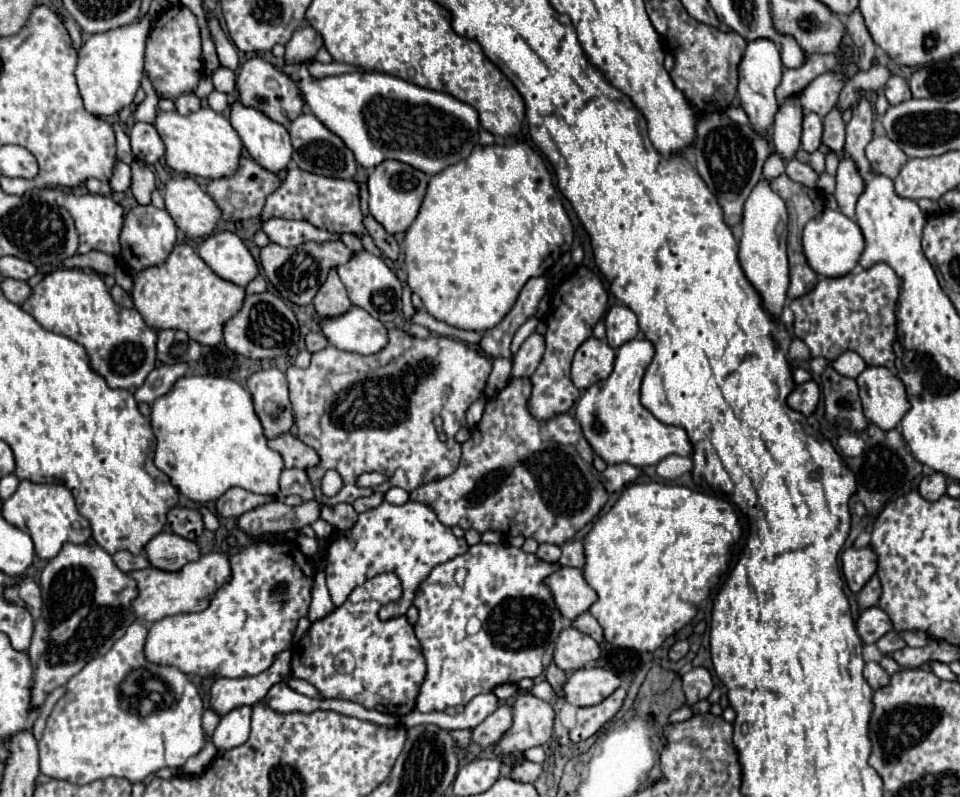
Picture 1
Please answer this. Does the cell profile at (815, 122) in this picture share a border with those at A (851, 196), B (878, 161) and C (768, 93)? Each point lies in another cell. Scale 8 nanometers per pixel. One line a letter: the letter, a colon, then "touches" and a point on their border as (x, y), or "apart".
A: apart
B: apart
C: apart

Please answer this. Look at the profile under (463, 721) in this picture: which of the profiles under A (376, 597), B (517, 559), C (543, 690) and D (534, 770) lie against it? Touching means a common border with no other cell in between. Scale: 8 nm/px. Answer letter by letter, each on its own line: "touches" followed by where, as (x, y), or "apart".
A: touches (408, 712)
B: touches (476, 696)
C: apart
D: apart

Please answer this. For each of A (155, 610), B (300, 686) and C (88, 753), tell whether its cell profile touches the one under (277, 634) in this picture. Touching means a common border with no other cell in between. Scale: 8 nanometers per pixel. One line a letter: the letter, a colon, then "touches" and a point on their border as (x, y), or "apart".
A: touches (209, 602)
B: apart
C: touches (158, 664)

